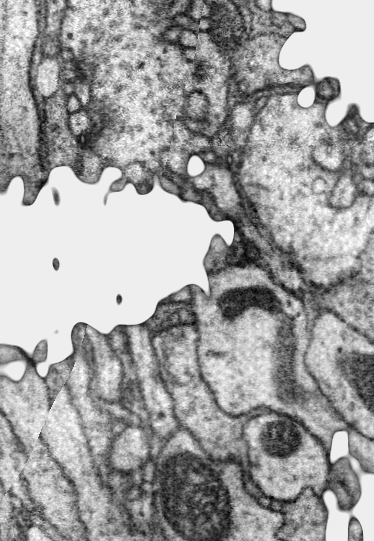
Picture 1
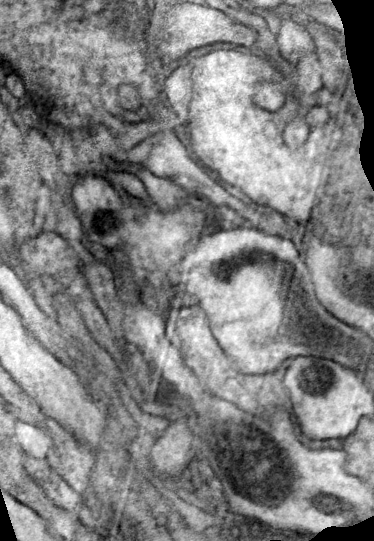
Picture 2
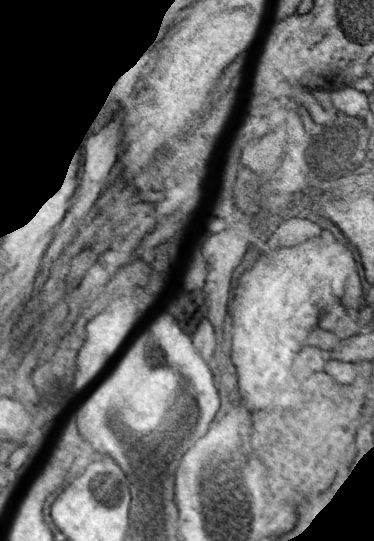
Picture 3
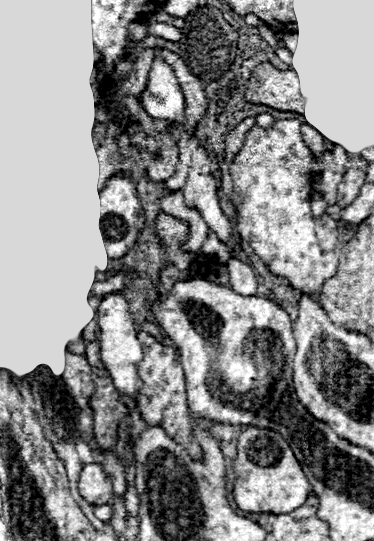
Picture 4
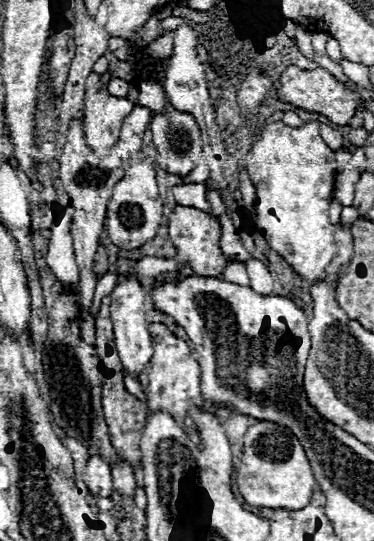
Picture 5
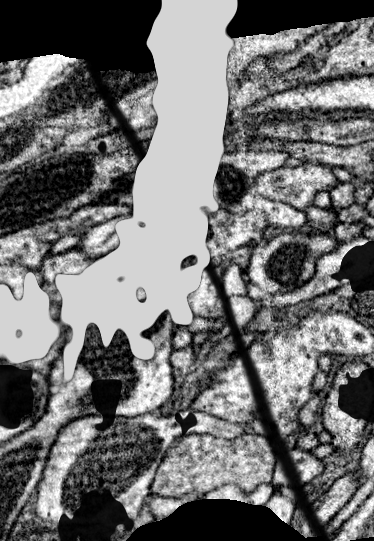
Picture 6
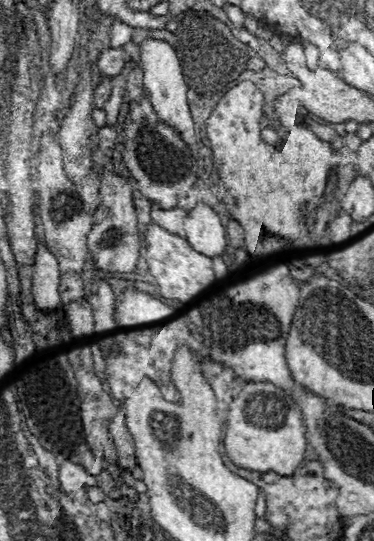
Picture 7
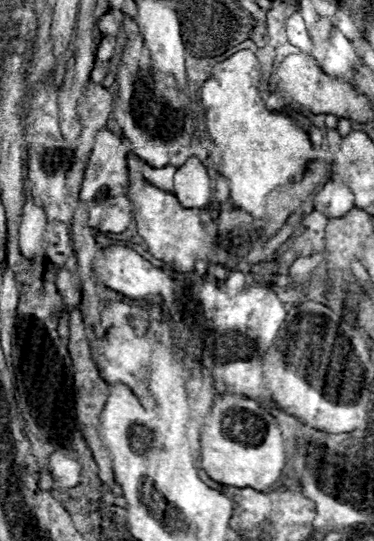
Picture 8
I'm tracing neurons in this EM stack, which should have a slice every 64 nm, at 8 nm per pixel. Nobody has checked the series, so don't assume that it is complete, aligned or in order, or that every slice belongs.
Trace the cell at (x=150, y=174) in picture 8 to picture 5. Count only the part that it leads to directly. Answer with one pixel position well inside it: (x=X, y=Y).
(x=194, y=196)

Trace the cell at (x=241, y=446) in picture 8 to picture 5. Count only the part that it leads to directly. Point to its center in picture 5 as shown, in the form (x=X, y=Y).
(x=274, y=474)

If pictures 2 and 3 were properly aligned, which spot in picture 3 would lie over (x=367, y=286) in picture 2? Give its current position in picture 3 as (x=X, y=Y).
(x=223, y=499)

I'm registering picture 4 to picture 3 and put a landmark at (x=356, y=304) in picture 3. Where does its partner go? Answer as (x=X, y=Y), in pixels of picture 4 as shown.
(x=326, y=149)

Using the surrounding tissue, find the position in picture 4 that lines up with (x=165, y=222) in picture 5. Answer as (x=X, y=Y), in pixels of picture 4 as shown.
(x=146, y=228)

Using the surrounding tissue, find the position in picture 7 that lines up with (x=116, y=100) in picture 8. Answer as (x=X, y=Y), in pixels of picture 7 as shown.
(x=120, y=140)

